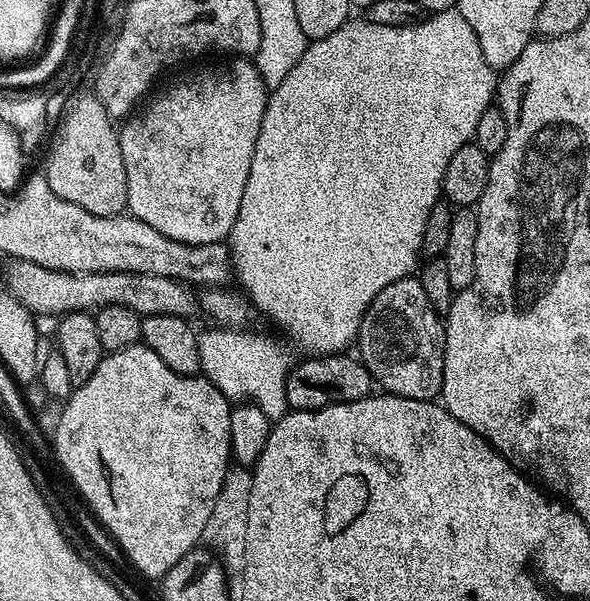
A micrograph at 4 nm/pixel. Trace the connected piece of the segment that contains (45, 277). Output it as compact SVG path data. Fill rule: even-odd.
M24 260L24 296L19 298L18 300L22 301L22 303L26 300L28 300L28 303L25 304L25 306L28 306L29 304L32 304L32 309L30 312L36 314L36 312L40 308L44 308L44 316L61 316L64 315L67 312L78 312L78 311L95 311L104 308L106 305L126 305L128 308L134 310L136 313L140 314L141 317L145 316L153 316L154 314L172 314L174 316L182 316L185 318L192 317L191 315L194 313L197 313L198 310L198 300L195 296L195 293L193 292L186 284L182 283L179 280L170 279L168 276L162 276L162 275L146 275L142 274L141 272L88 272L88 273L69 273L69 272L62 272L62 271L52 271L48 267L42 267L38 266L37 263L34 262L26 262Z

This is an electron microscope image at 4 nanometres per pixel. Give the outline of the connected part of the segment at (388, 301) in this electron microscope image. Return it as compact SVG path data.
M415 275L390 282L382 294L370 302L360 323L358 359L370 370L373 381L385 393L435 401L444 377L444 326L441 313L426 298Z

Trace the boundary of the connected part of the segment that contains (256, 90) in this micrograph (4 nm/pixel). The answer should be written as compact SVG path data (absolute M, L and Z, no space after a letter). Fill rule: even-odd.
M232 58L227 62L229 64L224 64L221 68L212 68L209 72L196 72L189 80L180 80L177 84L170 85L165 92L158 93L159 91L157 91L139 111L127 117L118 128L122 166L126 166L127 211L136 219L146 222L146 226L154 226L154 230L158 230L158 234L166 234L166 238L174 238L174 242L219 244L227 241L234 222L238 218L238 210L242 206L242 190L246 190L246 178L250 178L250 162L254 158L254 142L258 142L258 130L262 126L262 114L268 105L270 90L262 82L255 63L251 59Z

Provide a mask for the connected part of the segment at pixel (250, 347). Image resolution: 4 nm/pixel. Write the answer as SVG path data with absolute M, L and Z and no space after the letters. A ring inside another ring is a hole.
M235 328L211 329L213 332L199 333L198 358L200 372L204 379L211 380L213 386L229 402L248 401L261 408L270 421L275 422L284 415L284 377L290 367L290 360L284 357L280 344L263 336L257 330L237 330Z

